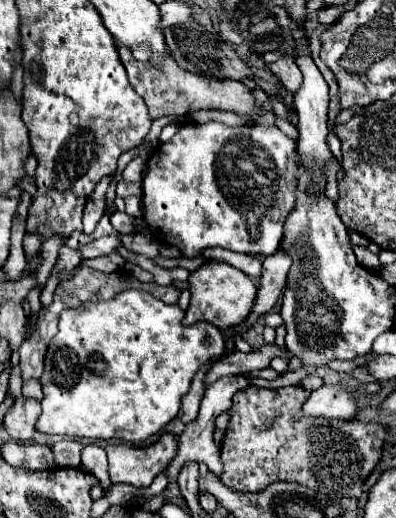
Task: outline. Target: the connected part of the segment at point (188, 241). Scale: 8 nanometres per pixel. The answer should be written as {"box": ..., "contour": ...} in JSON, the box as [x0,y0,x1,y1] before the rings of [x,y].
{"box":[142,122,296,258],"contour":[[[204,122],[204,124],[182,124],[180,130],[174,134],[174,138],[166,144],[160,144],[156,148],[156,152],[150,156],[148,160],[148,170],[146,176],[142,180],[142,204],[144,204],[144,220],[148,224],[148,230],[152,232],[152,236],[160,242],[160,244],[168,244],[168,246],[176,246],[180,250],[182,256],[186,258],[194,258],[200,256],[206,248],[226,248],[232,252],[240,252],[240,254],[274,254],[278,250],[280,244],[280,236],[282,236],[282,228],[284,228],[284,220],[288,216],[288,212],[292,210],[294,204],[294,196],[296,196],[296,144],[294,140],[290,140],[280,128],[276,126],[260,126],[260,124],[246,124],[246,126],[226,126],[222,122]]]}

